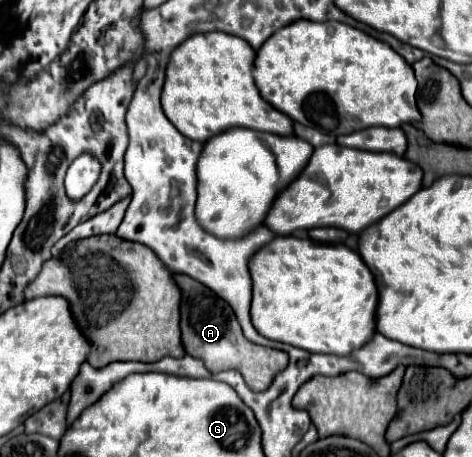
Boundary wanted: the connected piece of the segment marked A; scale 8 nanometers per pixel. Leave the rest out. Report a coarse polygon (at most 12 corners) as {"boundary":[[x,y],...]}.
{"boundary":[[188,275],[182,345],[206,369],[270,387],[288,355],[250,343],[230,305]]}

